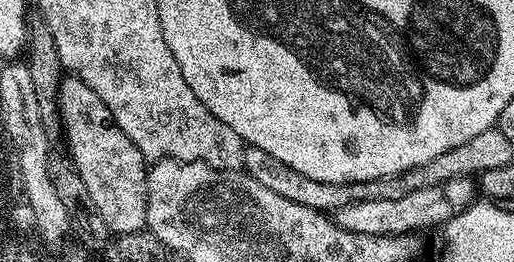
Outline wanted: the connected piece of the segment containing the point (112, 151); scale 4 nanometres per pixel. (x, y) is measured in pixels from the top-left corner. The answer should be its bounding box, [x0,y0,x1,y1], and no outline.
[57,75,149,235]

